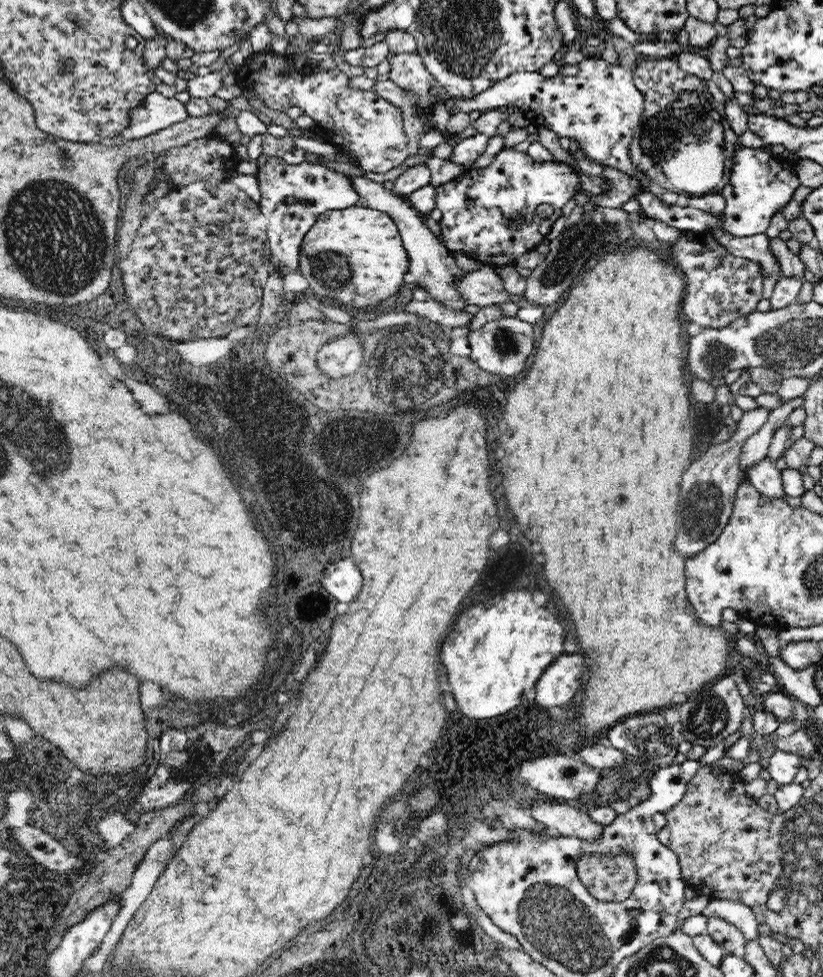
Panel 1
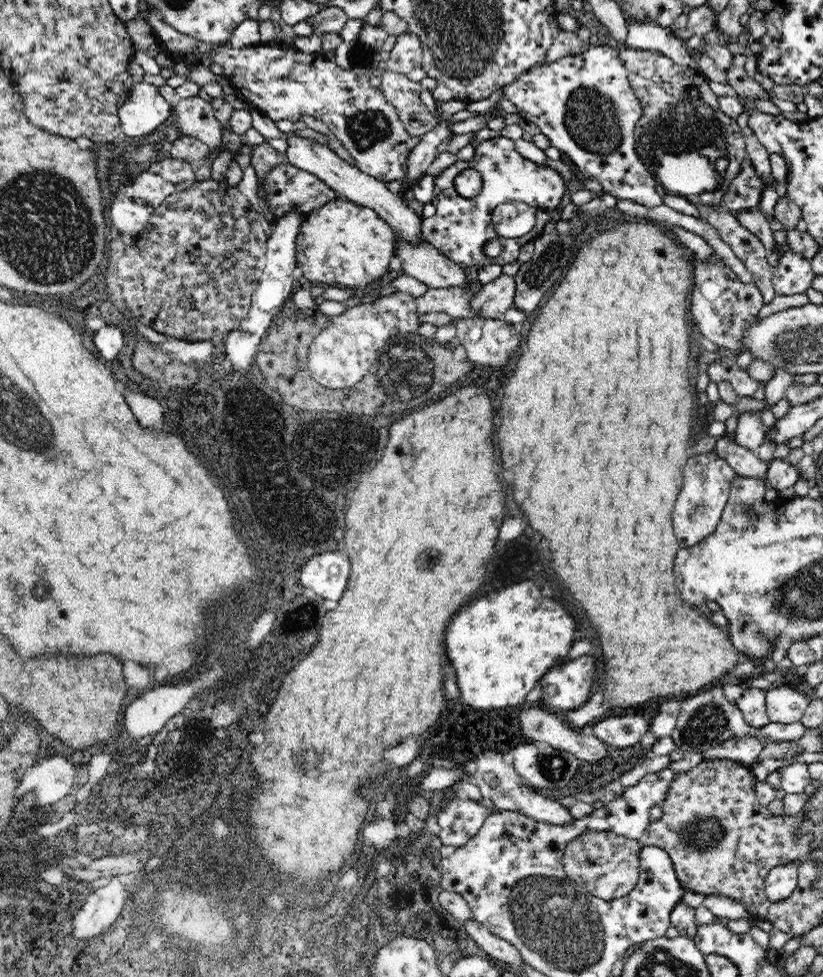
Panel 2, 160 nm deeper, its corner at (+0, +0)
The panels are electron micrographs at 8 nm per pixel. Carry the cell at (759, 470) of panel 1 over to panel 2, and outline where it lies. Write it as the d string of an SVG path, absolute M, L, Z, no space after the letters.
M718 437L712 450L723 458L741 477L760 478L765 480L769 462L762 461L755 451L740 446L728 437Z

